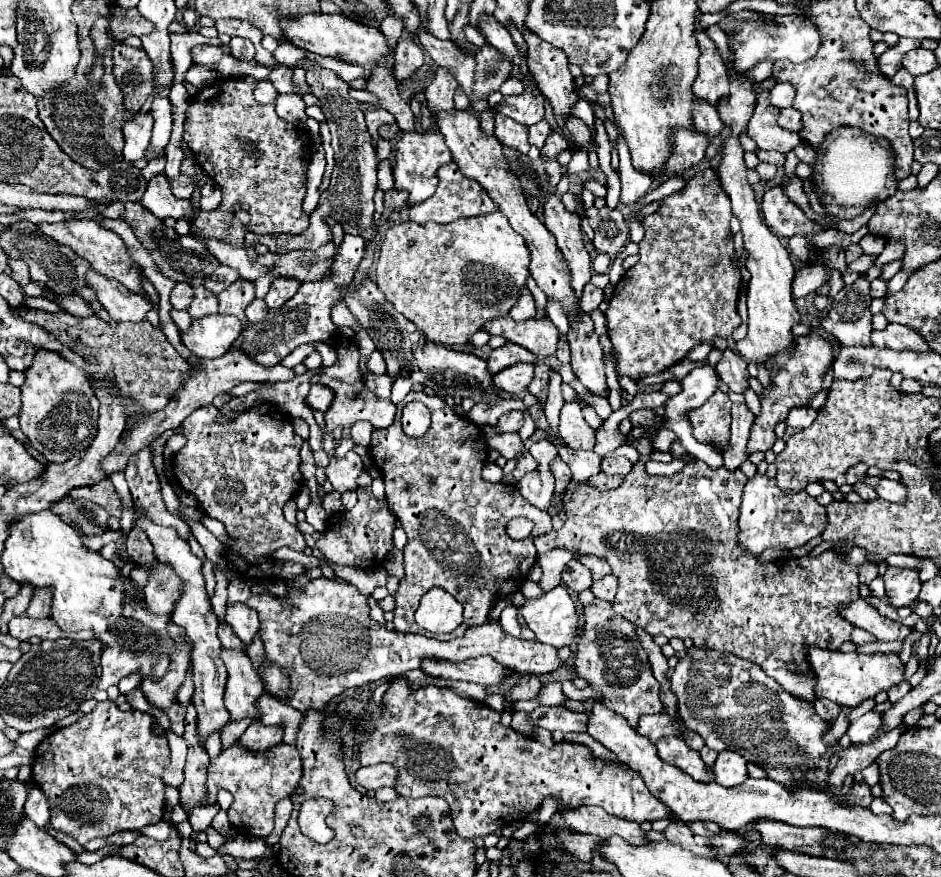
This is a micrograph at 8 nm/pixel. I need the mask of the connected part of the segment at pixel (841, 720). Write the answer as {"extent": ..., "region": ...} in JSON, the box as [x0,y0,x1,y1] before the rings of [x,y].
{"extent":[824,707,850,745],"region":[[[842,707],[842,711],[840,711],[840,715],[838,715],[838,719],[830,725],[830,731],[824,735],[824,741],[826,741],[826,745],[832,745],[832,743],[836,743],[844,733],[846,733],[846,729],[848,729],[848,721],[846,721],[846,715],[848,715],[848,711],[850,711],[850,707]]]}

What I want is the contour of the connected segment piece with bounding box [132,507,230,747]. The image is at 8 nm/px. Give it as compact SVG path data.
M132 507L134 511L134 523L136 527L140 527L150 543L154 545L154 553L158 559L162 559L162 563L166 563L168 567L174 569L174 573L182 579L182 597L178 597L178 603L174 605L174 613L172 613L172 621L184 629L192 649L190 649L190 663L192 663L192 681L194 681L194 695L192 695L192 705L198 711L198 737L202 747L206 745L208 737L214 731L220 731L228 721L230 715L224 707L224 687L226 687L226 667L220 659L220 651L222 651L222 643L218 639L218 619L212 611L210 605L210 597L204 589L204 577L202 577L202 561L190 551L190 545L176 535L174 527L162 527L156 525L152 519L146 519L146 515L142 515L142 511L138 511L138 507Z

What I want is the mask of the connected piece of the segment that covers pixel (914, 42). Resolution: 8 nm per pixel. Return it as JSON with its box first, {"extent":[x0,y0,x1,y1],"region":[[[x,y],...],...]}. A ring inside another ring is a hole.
{"extent":[878,39,920,77],"region":[[[900,39],[894,47],[890,47],[890,51],[886,51],[886,53],[882,53],[882,55],[878,57],[880,71],[882,71],[886,77],[894,77],[894,73],[900,69],[902,55],[906,55],[906,51],[916,49],[918,45],[920,45],[918,39]]]}

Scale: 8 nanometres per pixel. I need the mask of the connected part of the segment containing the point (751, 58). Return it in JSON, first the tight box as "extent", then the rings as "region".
{"extent":[718,9,820,73],"region":[[[742,9],[738,13],[726,15],[718,27],[732,39],[734,67],[738,73],[754,69],[764,59],[788,59],[792,63],[802,63],[814,57],[820,45],[820,35],[814,23],[800,15],[766,15],[752,9]]]}

